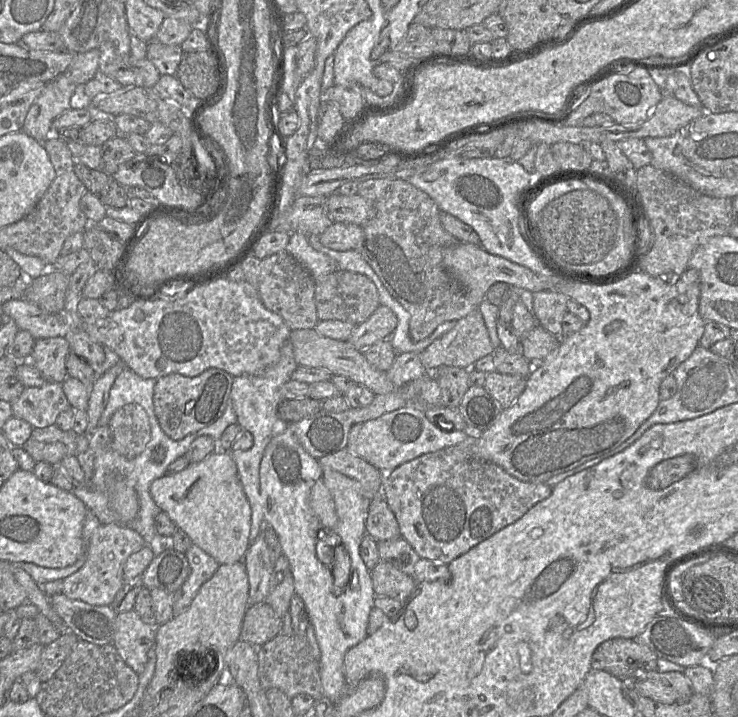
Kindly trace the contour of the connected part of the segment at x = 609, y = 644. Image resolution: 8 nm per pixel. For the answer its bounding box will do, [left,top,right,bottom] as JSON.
[591,638,658,682]

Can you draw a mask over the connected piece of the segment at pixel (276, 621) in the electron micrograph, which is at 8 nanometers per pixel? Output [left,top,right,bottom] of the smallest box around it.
[240,601,282,647]

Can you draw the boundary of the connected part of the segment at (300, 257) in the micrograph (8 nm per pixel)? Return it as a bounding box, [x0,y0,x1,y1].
[285,232,337,281]

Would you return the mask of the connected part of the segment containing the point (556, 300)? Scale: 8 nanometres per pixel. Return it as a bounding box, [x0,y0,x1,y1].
[533,291,569,337]

